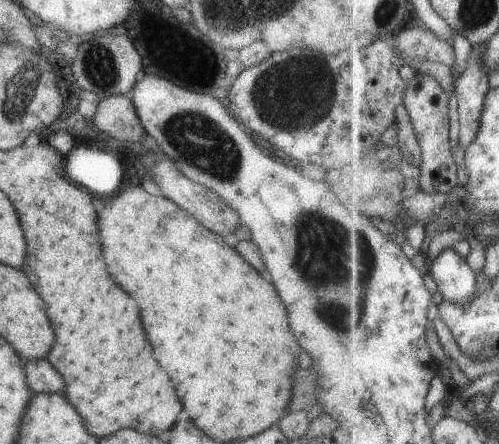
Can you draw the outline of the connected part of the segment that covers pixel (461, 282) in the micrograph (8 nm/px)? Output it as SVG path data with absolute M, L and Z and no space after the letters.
M448 247L435 259L432 264L429 279L434 287L443 294L444 299L459 304L468 303L478 291L478 276L476 269L471 266L466 256L463 256L455 247Z

